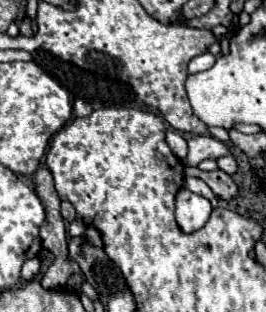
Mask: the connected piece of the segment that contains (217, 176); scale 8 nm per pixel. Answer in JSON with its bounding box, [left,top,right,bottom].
[200,170,238,200]

